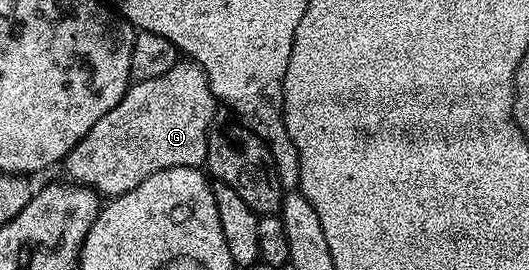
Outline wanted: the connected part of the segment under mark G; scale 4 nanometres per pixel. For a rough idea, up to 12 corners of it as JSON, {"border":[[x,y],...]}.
{"border":[[198,63],[133,83],[69,150],[101,197],[200,168],[215,100]]}

